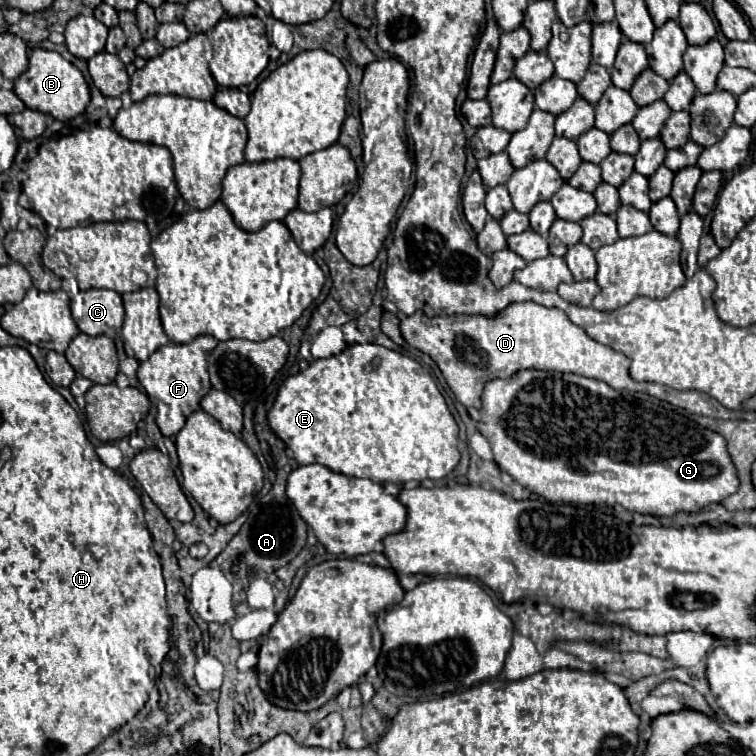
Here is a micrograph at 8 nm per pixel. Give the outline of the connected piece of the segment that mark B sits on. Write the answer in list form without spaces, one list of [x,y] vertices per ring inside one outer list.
[[[34,49],[30,53],[30,67],[14,81],[14,93],[24,101],[28,109],[48,113],[58,121],[74,119],[90,103],[90,89],[80,69],[66,61],[60,53],[46,49]]]

